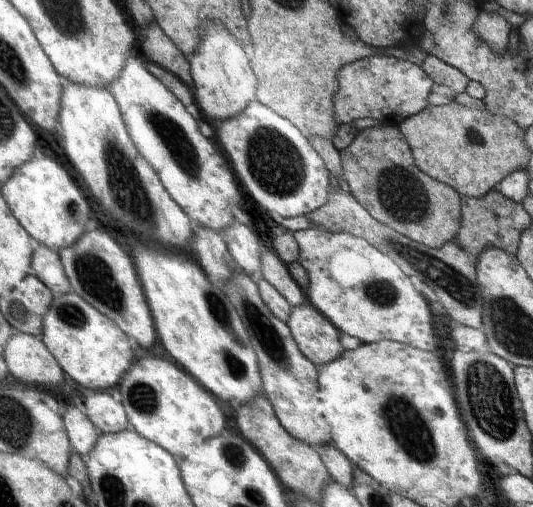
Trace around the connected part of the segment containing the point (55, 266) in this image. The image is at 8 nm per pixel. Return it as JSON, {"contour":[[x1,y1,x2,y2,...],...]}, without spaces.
{"contour":[[38,244,34,247,31,268,34,275,49,288,53,295,67,294,72,291,58,252,48,246]]}

